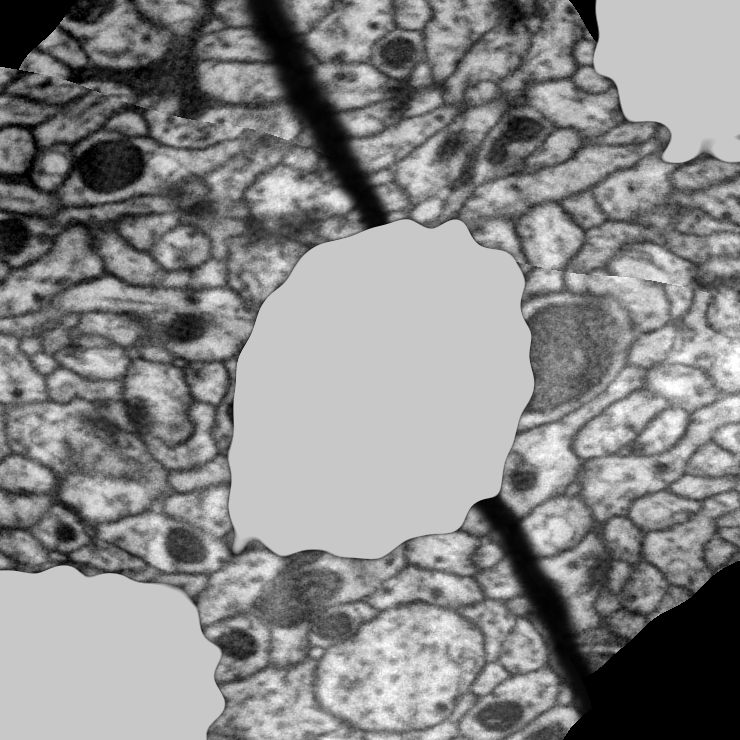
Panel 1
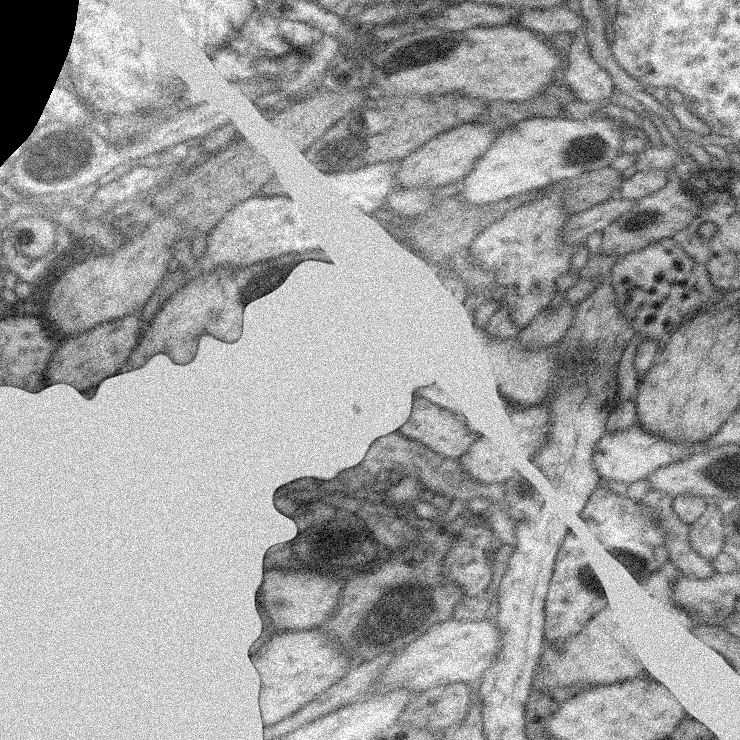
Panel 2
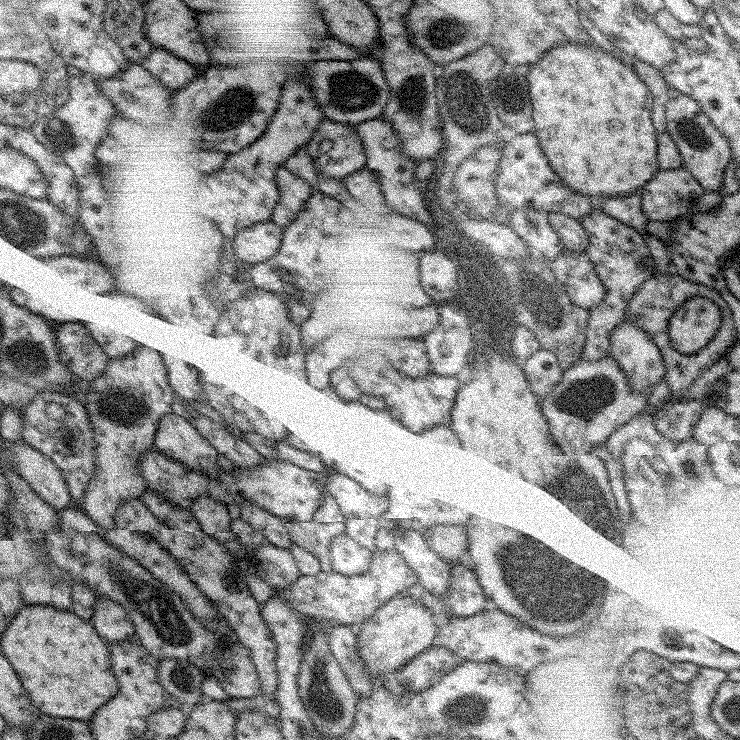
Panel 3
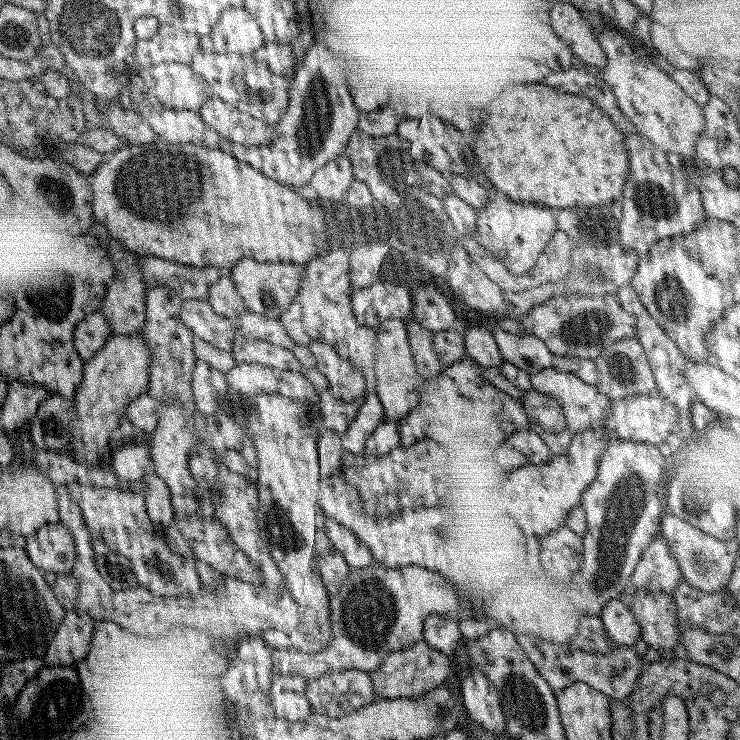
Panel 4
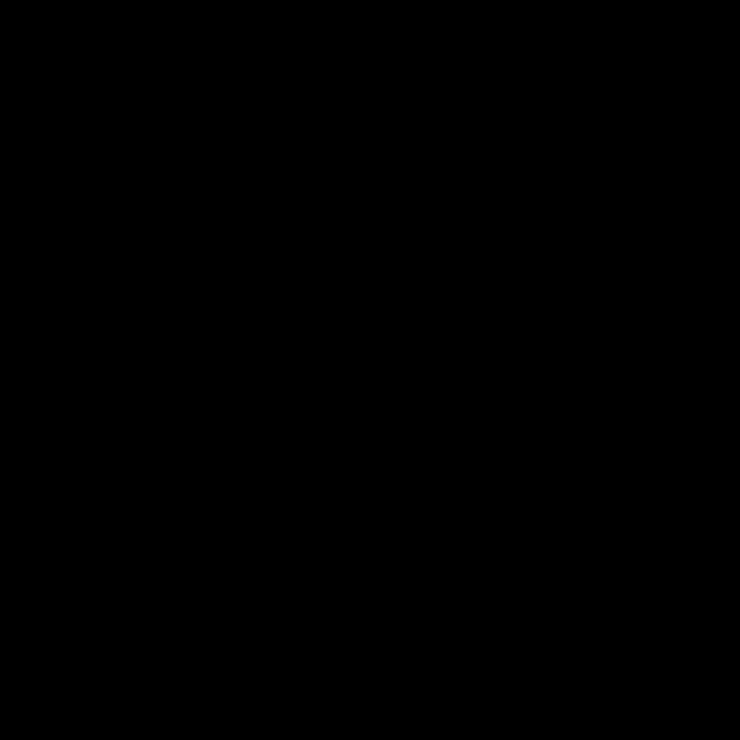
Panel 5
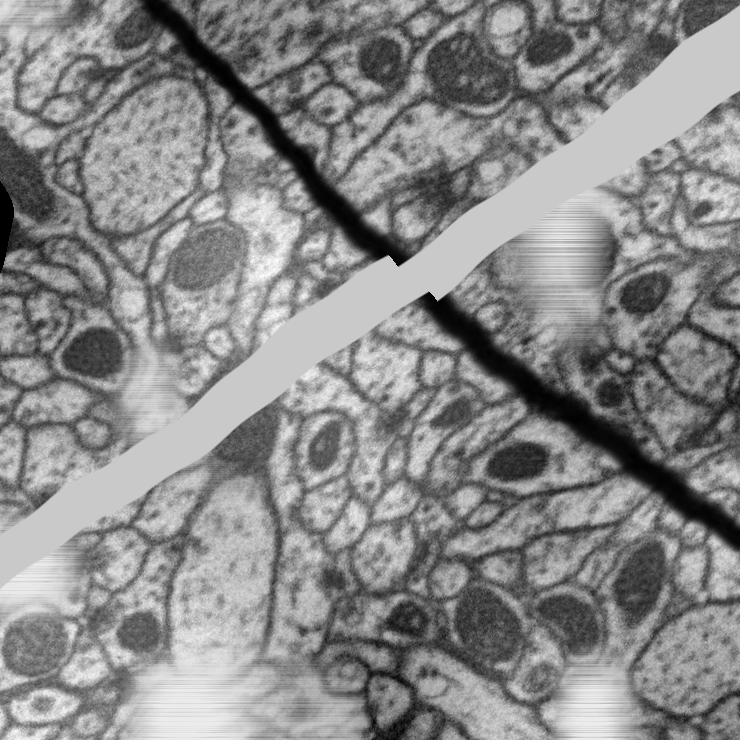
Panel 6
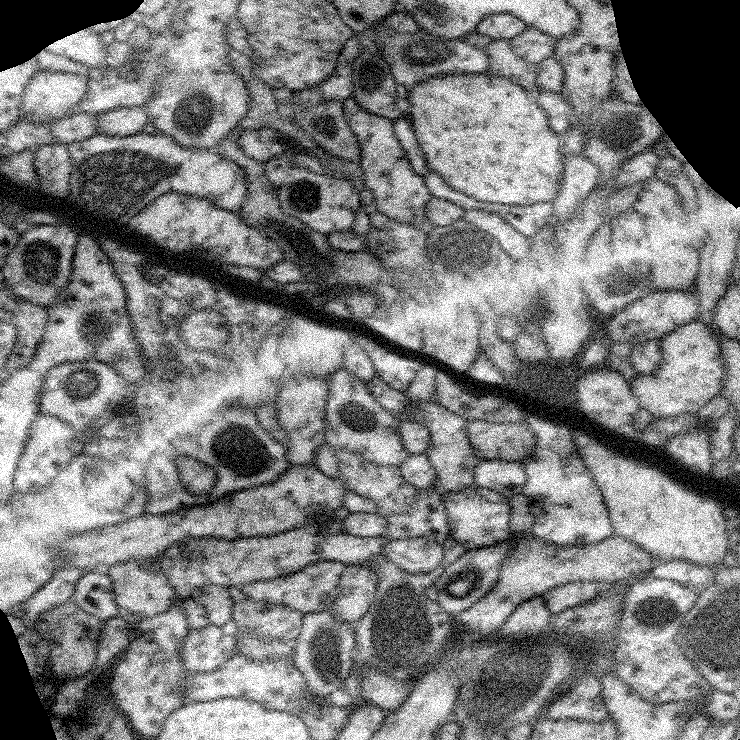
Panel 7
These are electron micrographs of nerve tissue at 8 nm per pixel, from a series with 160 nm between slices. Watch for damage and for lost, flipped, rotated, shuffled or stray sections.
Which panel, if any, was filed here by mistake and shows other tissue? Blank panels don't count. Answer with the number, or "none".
2

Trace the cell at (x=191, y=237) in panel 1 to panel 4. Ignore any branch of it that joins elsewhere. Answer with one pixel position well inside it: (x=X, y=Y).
(x=441, y=632)

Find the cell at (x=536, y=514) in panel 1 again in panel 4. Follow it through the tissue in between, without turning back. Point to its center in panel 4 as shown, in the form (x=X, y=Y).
(x=369, y=87)

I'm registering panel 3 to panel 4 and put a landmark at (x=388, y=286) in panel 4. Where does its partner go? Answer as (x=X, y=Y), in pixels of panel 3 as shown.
(x=466, y=315)

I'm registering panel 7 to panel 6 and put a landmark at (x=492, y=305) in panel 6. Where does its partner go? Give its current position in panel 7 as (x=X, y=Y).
(x=202, y=314)

